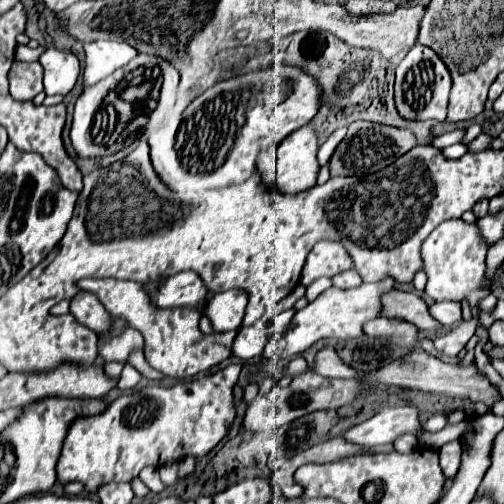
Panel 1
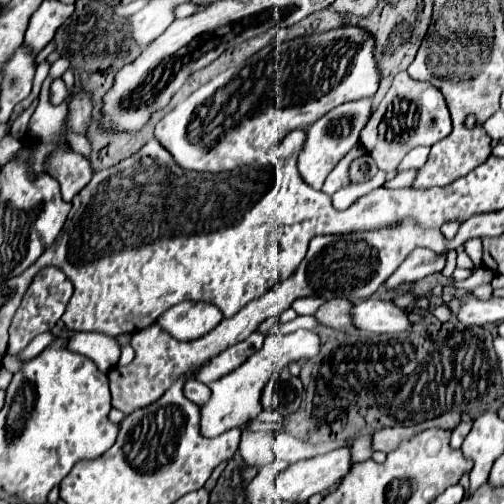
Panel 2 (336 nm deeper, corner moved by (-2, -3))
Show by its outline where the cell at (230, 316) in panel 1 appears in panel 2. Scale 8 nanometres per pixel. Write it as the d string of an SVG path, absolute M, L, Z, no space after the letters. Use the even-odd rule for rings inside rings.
M177 303L159 319L159 327L179 341L193 341L207 335L223 319L221 311L211 303Z

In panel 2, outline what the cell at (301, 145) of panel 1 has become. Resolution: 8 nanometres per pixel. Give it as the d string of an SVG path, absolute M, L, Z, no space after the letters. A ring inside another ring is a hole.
M367 97L367 99L351 101L351 103L331 109L327 115L323 115L323 119L315 121L307 129L307 143L303 151L299 153L299 173L309 187L313 189L323 187L323 181L333 171L333 167L357 145L359 133L367 125L371 113L373 113L373 107L371 107L371 99Z

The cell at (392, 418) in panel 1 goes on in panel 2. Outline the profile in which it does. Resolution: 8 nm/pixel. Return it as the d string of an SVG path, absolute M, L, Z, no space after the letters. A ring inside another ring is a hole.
M349 447L297 461L281 471L275 479L281 501L303 503L315 493L327 491L349 471Z

